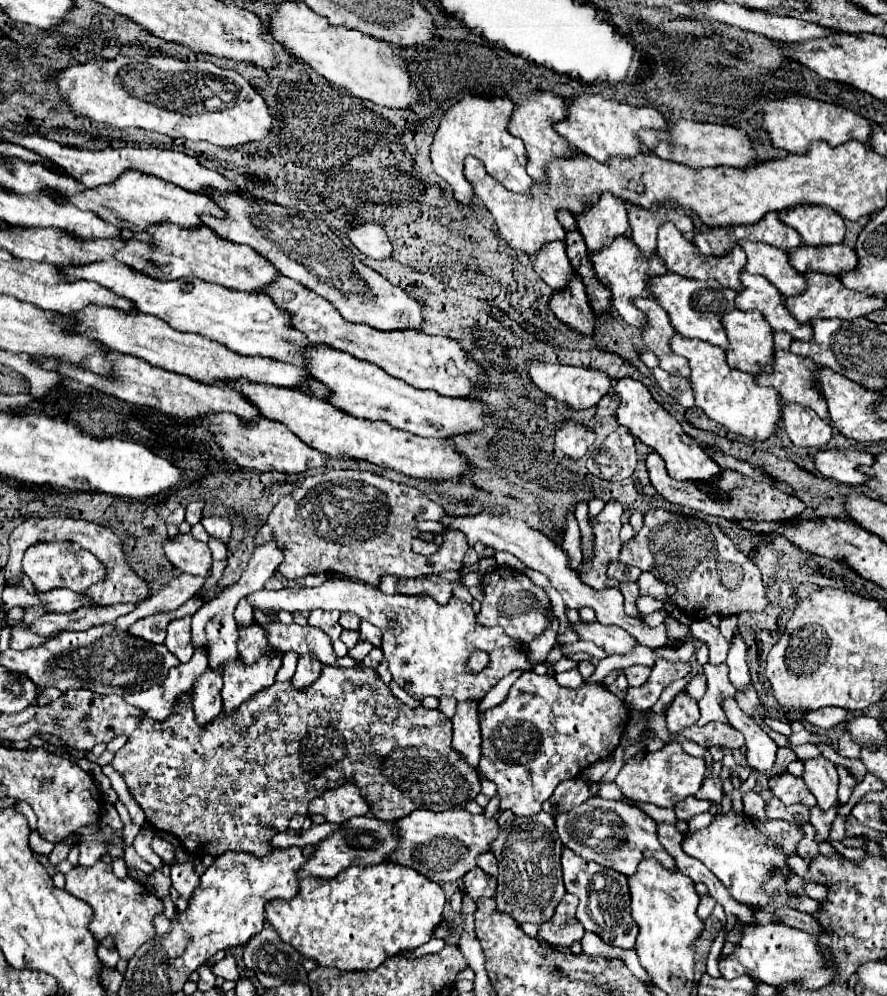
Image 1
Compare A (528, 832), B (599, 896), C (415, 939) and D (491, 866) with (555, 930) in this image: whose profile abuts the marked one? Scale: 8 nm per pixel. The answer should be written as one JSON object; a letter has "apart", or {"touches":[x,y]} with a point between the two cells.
{"A":{"touches":[554,910]},"B":{"touches":[576,910]},"C":"apart","D":"apart"}

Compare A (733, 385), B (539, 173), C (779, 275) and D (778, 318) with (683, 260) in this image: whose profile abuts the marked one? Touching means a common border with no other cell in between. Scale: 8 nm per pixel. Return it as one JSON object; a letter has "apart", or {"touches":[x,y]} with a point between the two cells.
{"A":"apart","B":"apart","C":{"touches":[745,256]},"D":{"touches":[741,282]}}

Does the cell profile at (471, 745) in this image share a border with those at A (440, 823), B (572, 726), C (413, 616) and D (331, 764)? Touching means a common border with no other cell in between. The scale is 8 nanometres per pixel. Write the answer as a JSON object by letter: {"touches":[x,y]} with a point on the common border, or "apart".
{"A":"apart","B":{"touches":[481,741]},"C":{"touches":[468,699]},"D":{"touches":[456,751]}}

